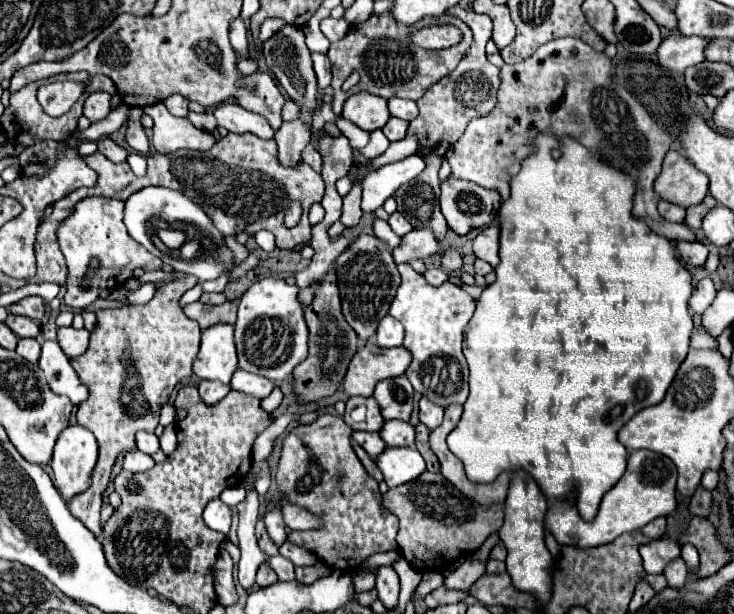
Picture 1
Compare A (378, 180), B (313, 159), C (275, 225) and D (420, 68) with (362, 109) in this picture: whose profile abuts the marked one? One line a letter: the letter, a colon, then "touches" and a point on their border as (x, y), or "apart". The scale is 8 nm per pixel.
A: apart
B: apart
C: apart
D: touches (363, 91)

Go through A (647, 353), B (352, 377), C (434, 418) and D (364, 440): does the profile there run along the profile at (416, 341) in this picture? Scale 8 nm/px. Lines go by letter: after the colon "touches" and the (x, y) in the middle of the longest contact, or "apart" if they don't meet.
A: touches (464, 354)
B: touches (411, 357)
C: touches (432, 402)
D: apart

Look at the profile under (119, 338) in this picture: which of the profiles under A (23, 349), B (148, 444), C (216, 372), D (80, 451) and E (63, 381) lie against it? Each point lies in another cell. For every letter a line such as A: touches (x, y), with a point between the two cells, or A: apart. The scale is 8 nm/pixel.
A: apart
B: touches (137, 433)
C: touches (197, 353)
D: touches (96, 458)
E: touches (80, 381)

